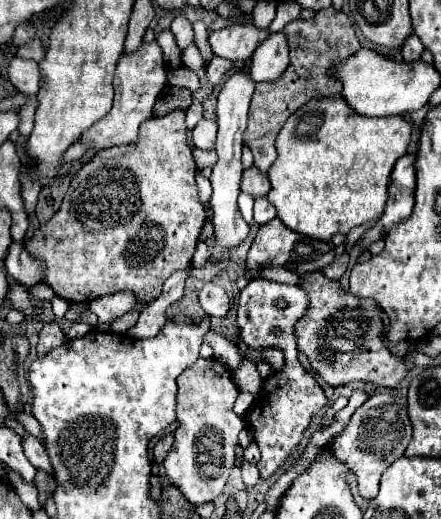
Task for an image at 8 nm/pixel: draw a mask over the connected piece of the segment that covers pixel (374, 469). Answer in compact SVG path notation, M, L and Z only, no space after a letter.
M373 394L363 406L359 406L349 426L333 438L333 454L343 462L355 476L361 498L375 498L379 490L381 474L389 464L405 454L411 440L411 422L407 416L407 398L399 394Z

